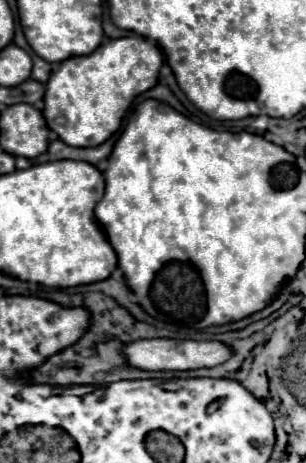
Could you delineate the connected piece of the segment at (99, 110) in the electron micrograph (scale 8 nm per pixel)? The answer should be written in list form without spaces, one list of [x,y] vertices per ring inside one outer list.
[[[125,36],[117,40],[107,40],[103,42],[95,52],[89,56],[77,56],[61,62],[59,70],[51,74],[47,82],[47,92],[45,92],[45,120],[53,132],[59,134],[59,138],[69,144],[69,146],[99,146],[103,144],[111,134],[115,134],[121,126],[121,120],[141,92],[147,92],[157,84],[159,68],[163,64],[163,54],[161,50],[149,42],[147,38],[141,36]]]

